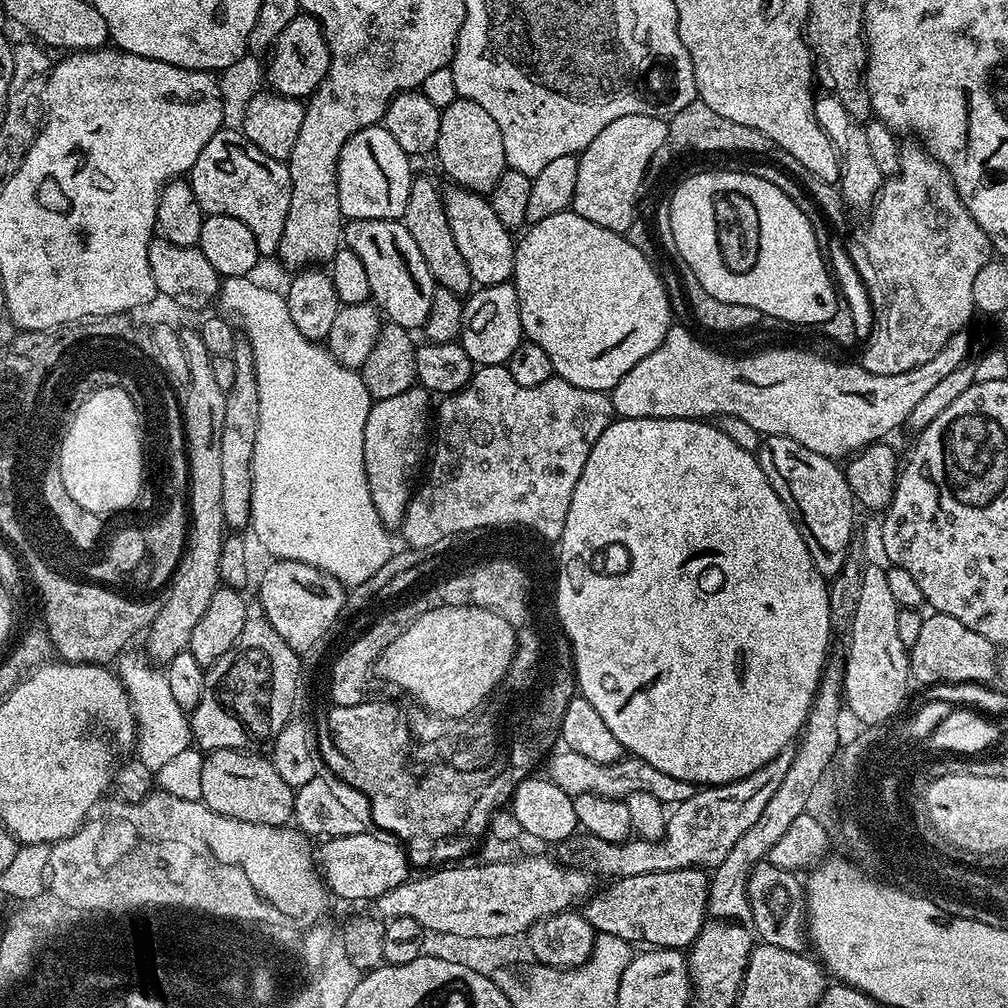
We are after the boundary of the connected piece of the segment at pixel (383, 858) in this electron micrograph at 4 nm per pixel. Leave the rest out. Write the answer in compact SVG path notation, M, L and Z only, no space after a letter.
M375 831L333 836L321 844L324 845L318 848L318 871L333 897L374 902L382 894L394 890L394 886L409 879L407 851L395 839L385 838Z

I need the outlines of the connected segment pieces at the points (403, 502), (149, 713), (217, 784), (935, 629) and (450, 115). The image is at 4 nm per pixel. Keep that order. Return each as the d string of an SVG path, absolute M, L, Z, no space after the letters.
M413 386L402 394L394 394L394 398L382 398L375 401L366 418L364 431L364 465L366 466L366 482L370 486L370 494L374 498L374 510L378 510L378 518L389 530L399 529L404 521L406 506L412 501L414 483L412 475L430 448L430 412L428 416L428 400L430 393L422 387Z
M129 647L118 656L116 673L131 699L132 712L135 714L137 735L134 750L137 761L155 774L173 757L191 747L192 727L189 717L171 694L170 682L166 679L165 671L156 667L143 649L135 648Z
M214 750L204 756L201 770L201 796L206 807L220 815L238 818L242 822L287 825L296 807L294 790L282 782L271 759L264 754L238 750Z
M932 612L924 616L922 630L918 634L918 639L914 641L914 646L908 649L908 670L913 681L916 680L921 686L933 684L960 684L988 682L998 672L998 648L982 634L974 634L970 626L965 626L963 622L958 622L958 618L950 618L950 614Z
M463 98L441 108L440 121L442 126L438 130L434 159L440 163L441 170L457 188L465 188L467 192L491 193L498 178L508 168L506 146L502 146L502 130L498 130L498 122L494 122L494 118L490 118L489 112L482 110L478 102Z

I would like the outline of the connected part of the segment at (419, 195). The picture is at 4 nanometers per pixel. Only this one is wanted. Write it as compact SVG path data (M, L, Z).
M413 175L410 186L410 198L406 198L406 210L402 217L403 224L417 242L426 258L435 283L441 288L450 290L455 296L464 298L473 291L472 275L466 266L466 258L458 251L454 243L454 234L450 231L450 218L446 218L444 193L441 185L436 185L428 176Z

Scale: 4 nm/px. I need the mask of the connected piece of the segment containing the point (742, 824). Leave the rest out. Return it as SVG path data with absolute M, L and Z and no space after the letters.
M785 750L766 762L762 770L754 770L754 774L738 782L701 787L693 796L686 798L686 802L671 809L668 827L659 840L629 838L622 844L615 844L597 836L577 834L567 841L567 863L592 874L601 872L607 878L669 872L679 868L711 870L726 858L726 854L730 854L730 850L734 850L734 842L738 842L738 838L758 822L766 802L770 802L770 798L774 798L774 790L782 786L782 778L786 778L786 770L790 770L792 757L793 753Z

